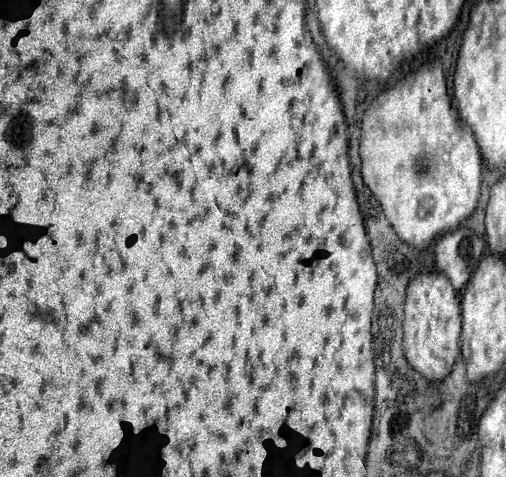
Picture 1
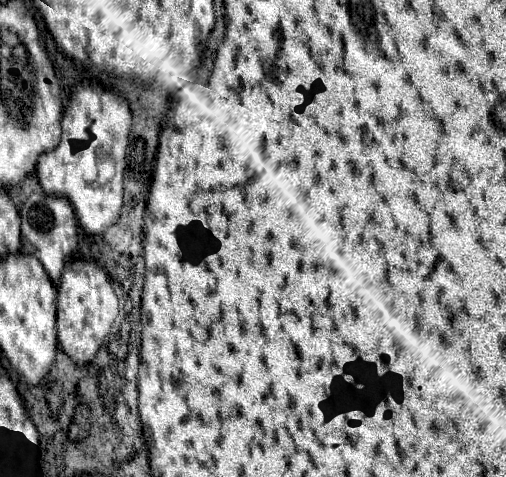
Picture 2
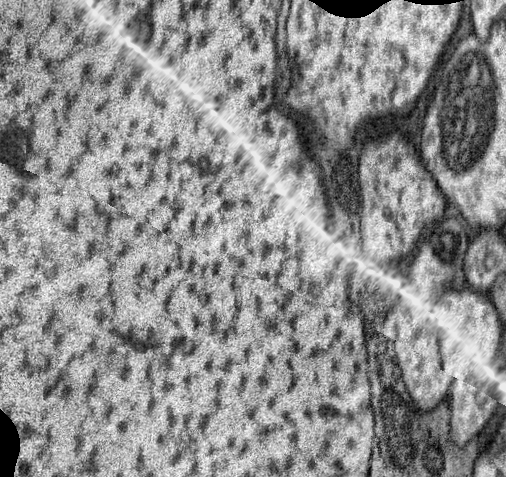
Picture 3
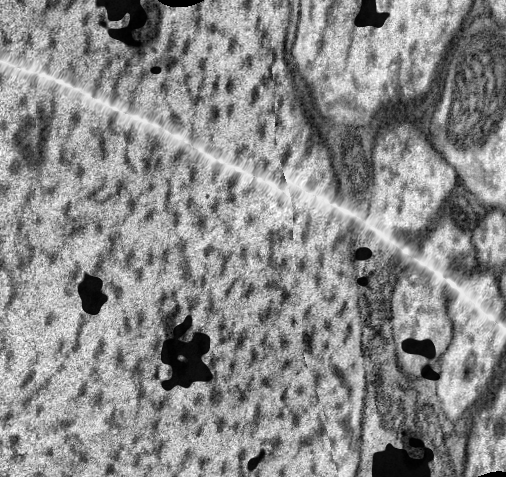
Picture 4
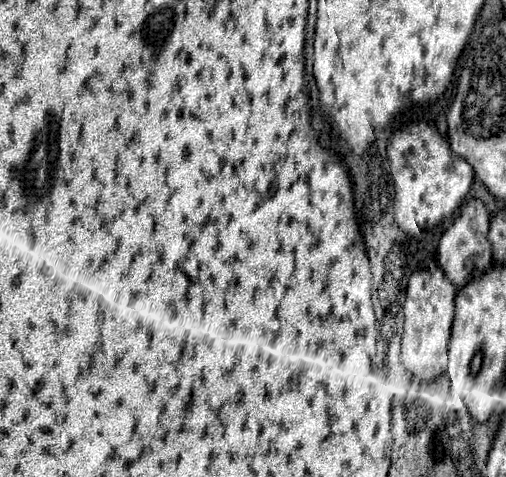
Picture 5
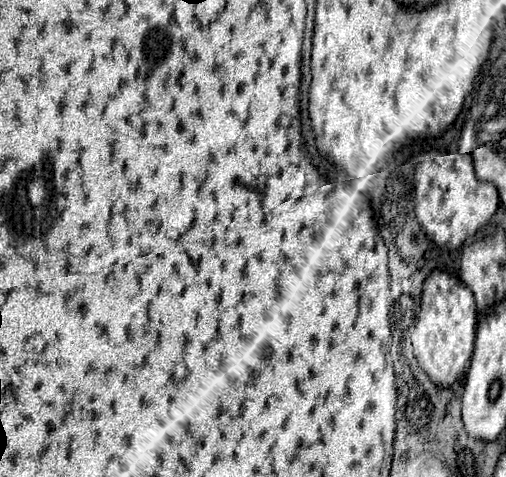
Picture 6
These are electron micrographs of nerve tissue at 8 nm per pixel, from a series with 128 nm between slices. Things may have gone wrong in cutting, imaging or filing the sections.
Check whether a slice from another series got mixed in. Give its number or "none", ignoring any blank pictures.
none

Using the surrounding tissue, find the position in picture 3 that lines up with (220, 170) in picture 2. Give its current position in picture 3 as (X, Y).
(272, 205)

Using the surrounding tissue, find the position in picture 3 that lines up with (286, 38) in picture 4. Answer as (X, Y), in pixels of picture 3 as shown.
(276, 70)

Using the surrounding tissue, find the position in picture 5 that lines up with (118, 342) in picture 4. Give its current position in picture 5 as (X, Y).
(142, 334)

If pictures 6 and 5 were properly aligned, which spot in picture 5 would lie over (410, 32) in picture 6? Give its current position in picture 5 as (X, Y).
(410, 5)

